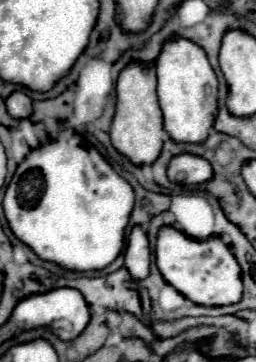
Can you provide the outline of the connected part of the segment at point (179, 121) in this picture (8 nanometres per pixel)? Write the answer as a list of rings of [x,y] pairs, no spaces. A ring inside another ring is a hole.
[[[172,37],[164,43],[158,59],[158,99],[164,113],[164,127],[174,141],[202,143],[216,117],[216,95],[218,81],[208,57],[200,45],[188,41],[186,37]]]

